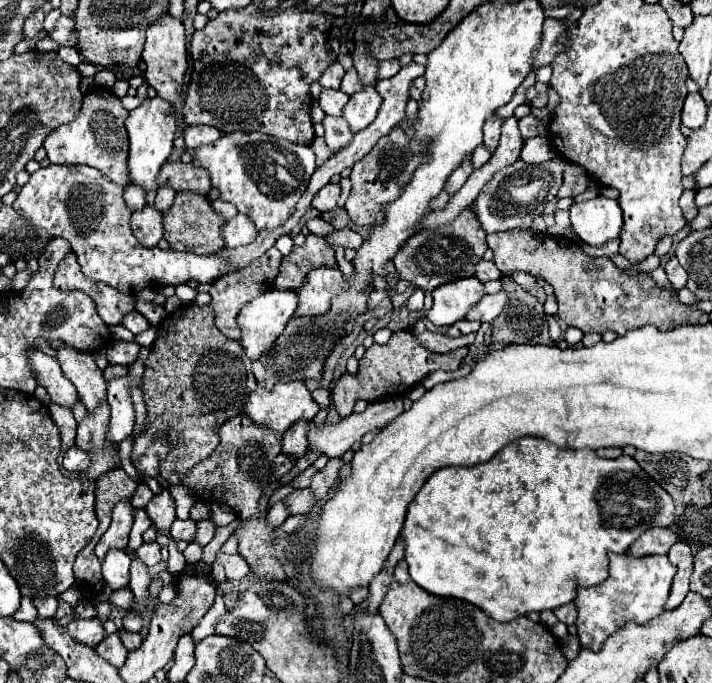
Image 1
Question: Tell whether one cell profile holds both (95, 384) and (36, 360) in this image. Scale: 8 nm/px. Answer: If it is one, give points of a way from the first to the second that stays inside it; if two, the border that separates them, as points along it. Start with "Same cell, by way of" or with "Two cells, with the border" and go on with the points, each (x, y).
Two cells, with the border (57, 359), (64, 372), (64, 377), (69, 379), (74, 384), (74, 387), (76, 387), (79, 400)

